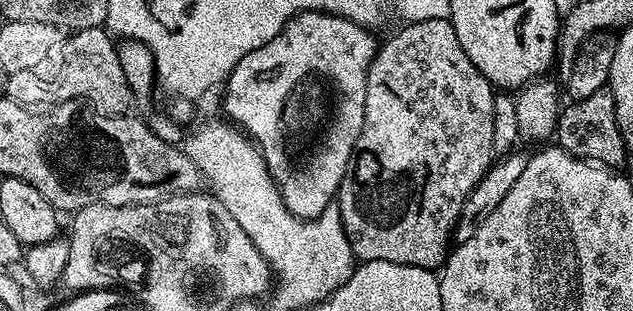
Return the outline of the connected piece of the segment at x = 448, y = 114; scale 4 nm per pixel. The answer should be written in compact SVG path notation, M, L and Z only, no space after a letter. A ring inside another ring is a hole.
M430 19L408 23L398 28L396 35L378 44L373 61L367 70L365 81L365 121L361 133L355 142L349 165L341 177L337 206L341 213L343 232L349 241L351 251L356 260L368 263L369 261L393 261L397 265L417 265L430 269L442 268L448 254L447 239L452 238L455 224L459 222L459 214L469 197L471 190L483 180L487 168L493 162L493 101L497 91L491 86L487 78L465 57L461 49L461 41L457 41L457 33L453 29L450 19Z

